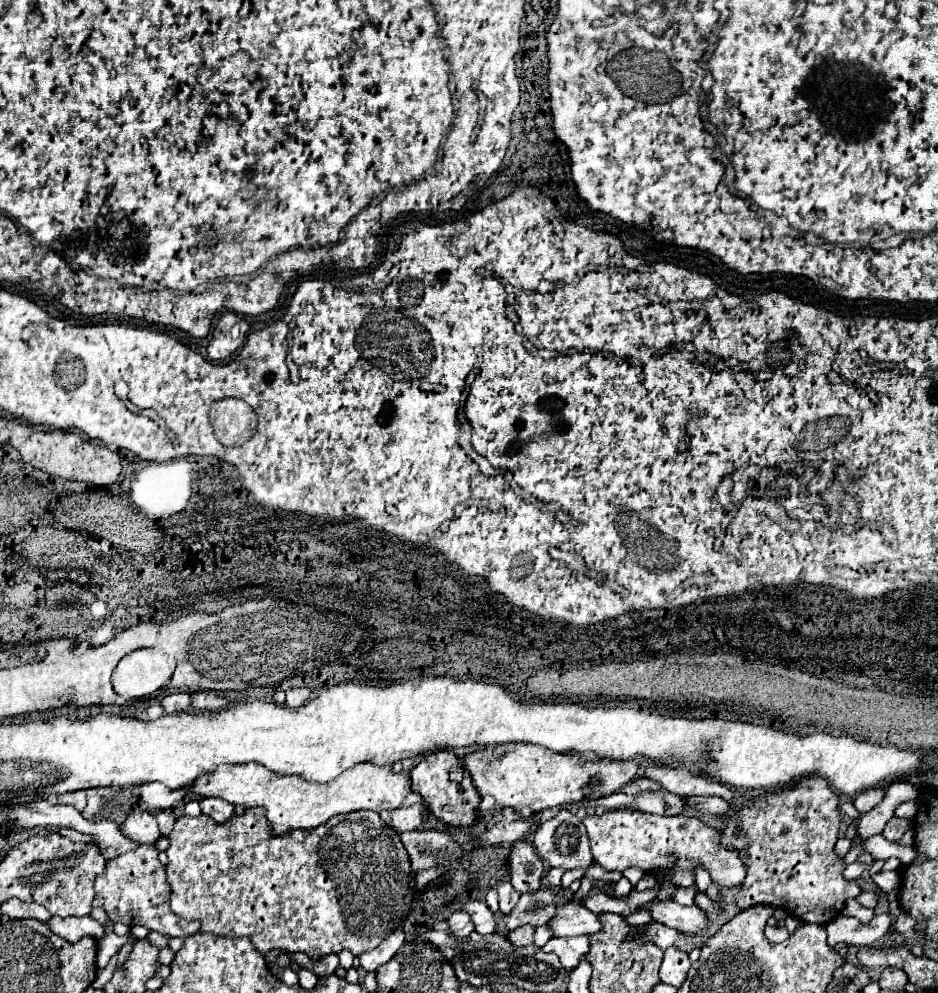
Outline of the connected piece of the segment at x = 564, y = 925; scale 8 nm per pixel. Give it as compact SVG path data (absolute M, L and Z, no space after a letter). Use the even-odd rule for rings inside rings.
M565 904L557 908L557 916L547 924L555 936L579 936L579 934L595 934L601 930L599 916L589 912L583 904Z

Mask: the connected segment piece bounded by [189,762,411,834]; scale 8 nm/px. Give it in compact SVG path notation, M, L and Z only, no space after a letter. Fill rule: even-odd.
M249 762L241 766L219 766L213 774L197 778L197 782L189 790L199 796L223 798L233 806L243 808L265 806L273 832L287 834L295 828L311 830L319 824L325 824L329 818L337 814L347 814L355 810L373 810L373 812L395 810L403 804L403 800L411 792L411 780L409 776L395 774L391 766L359 764L327 784L317 784L307 782L301 776L279 776L261 764Z

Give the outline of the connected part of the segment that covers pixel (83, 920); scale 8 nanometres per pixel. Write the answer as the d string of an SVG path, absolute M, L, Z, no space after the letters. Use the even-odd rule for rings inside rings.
M51 916L47 920L47 926L51 928L53 934L65 938L67 942L79 942L83 936L93 936L93 938L105 936L105 926L93 920L91 916L81 916L81 918Z

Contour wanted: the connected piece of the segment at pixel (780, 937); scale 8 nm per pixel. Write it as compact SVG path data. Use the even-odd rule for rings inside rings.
M775 924L775 926L767 926L767 928L765 928L765 936L767 936L767 940L769 940L771 944L779 944L779 942L783 942L785 938L789 938L789 932L787 932L785 926Z

